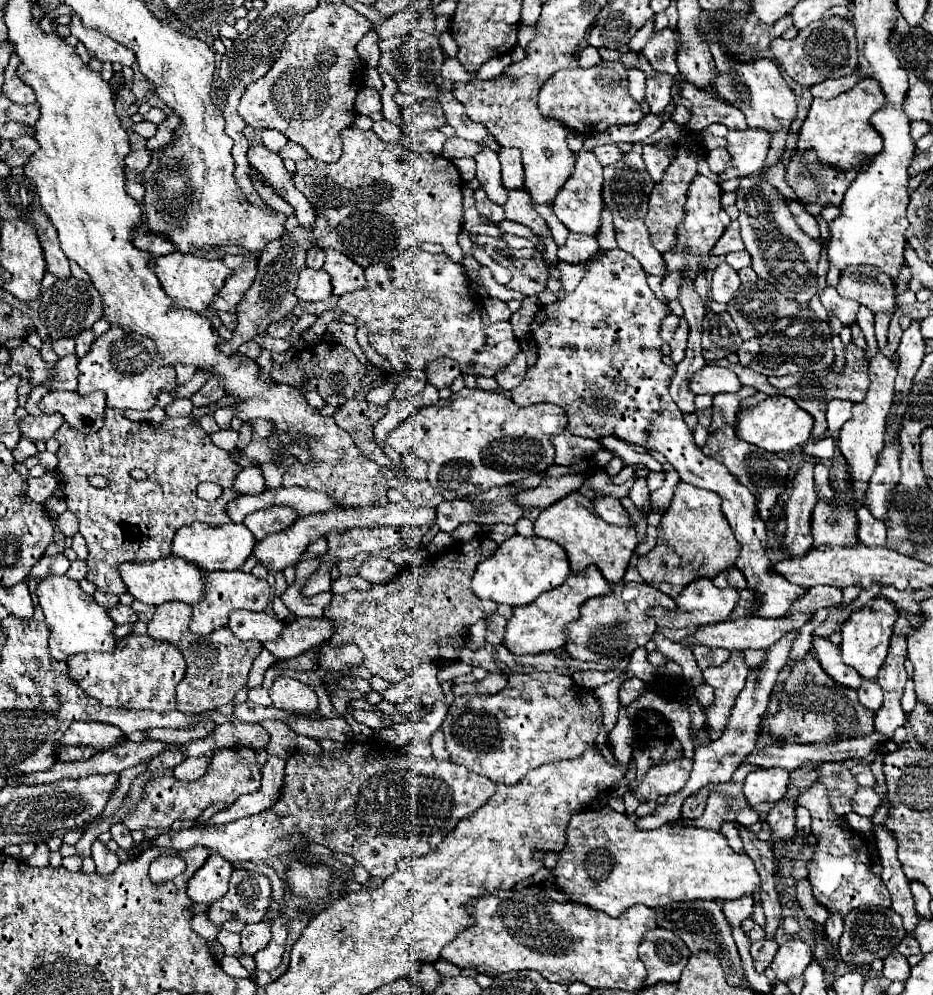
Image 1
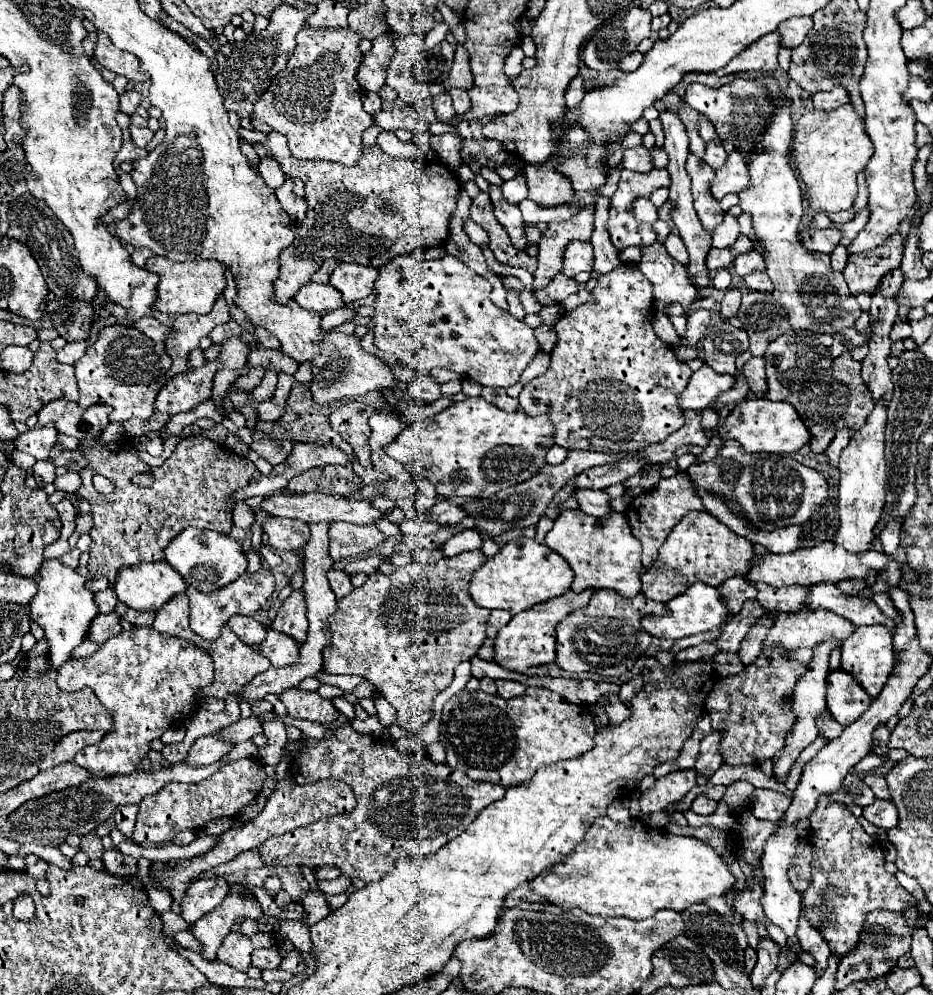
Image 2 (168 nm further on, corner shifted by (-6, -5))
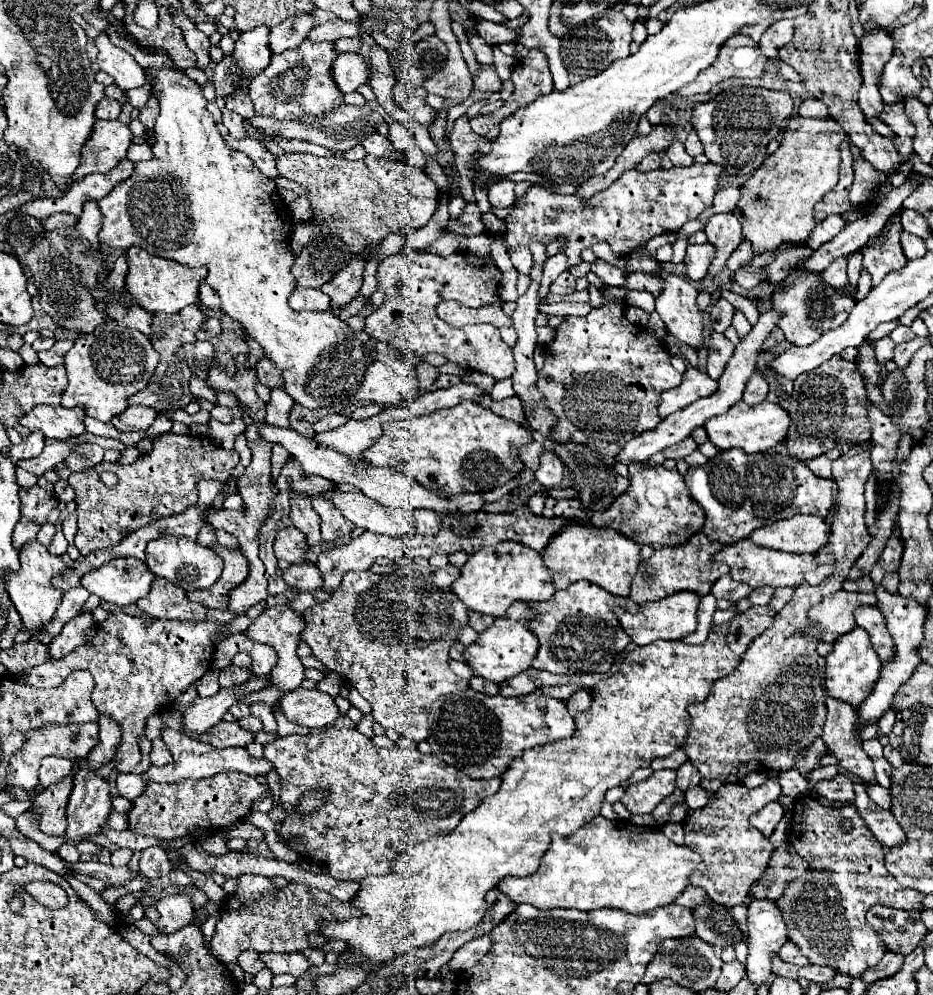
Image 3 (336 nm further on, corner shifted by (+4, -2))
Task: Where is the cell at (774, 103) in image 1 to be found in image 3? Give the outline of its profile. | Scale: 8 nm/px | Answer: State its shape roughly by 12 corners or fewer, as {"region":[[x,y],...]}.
{"region":[[799,260],[771,294],[777,326],[809,346],[847,320],[855,300]]}

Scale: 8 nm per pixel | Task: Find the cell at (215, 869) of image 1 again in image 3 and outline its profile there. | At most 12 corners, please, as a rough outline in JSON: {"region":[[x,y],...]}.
{"region":[[187,894],[157,902],[163,934],[183,928],[195,916]]}

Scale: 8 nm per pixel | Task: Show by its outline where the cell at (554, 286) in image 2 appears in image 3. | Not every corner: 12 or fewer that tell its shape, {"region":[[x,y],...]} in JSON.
{"region":[[565,270],[551,286],[551,294],[575,292],[575,278]]}

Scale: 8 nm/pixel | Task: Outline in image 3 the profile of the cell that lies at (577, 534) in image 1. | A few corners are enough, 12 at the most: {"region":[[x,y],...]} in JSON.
{"region":[[567,524],[543,562],[557,590],[589,580],[629,596],[641,546],[613,528]]}

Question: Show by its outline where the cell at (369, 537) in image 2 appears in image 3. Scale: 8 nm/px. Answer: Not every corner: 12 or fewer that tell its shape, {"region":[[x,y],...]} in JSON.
{"region":[[319,494],[311,496],[315,512],[321,516],[321,538],[337,542],[351,536],[341,512]]}

